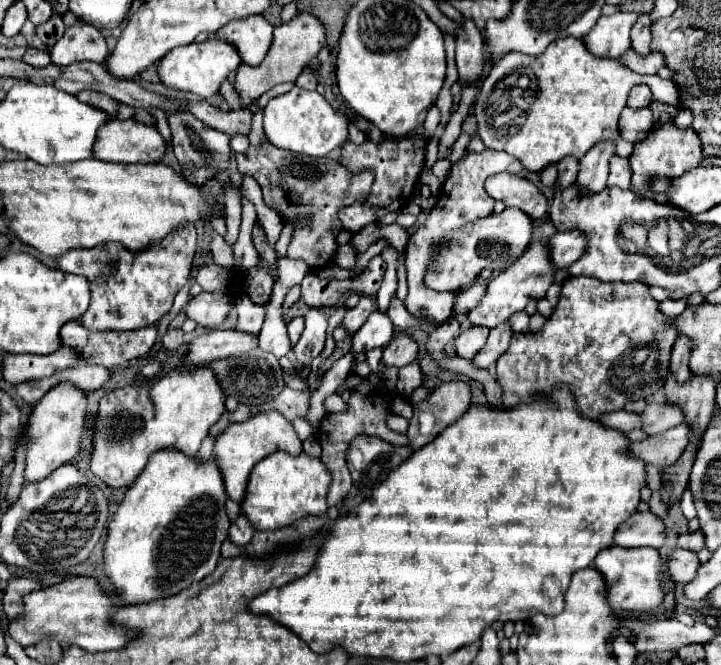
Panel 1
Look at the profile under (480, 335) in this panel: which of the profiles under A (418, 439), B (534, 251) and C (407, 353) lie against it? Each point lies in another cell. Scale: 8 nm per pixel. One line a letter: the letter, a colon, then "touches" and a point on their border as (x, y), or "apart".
A: apart
B: touches (482, 325)
C: apart

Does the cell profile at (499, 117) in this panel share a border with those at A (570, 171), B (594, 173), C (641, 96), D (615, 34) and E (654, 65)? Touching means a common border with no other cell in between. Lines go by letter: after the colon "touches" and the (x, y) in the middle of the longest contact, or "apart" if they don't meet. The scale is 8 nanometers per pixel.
A: touches (568, 155)
B: touches (592, 146)
C: touches (630, 90)
D: touches (597, 55)
E: touches (629, 67)

